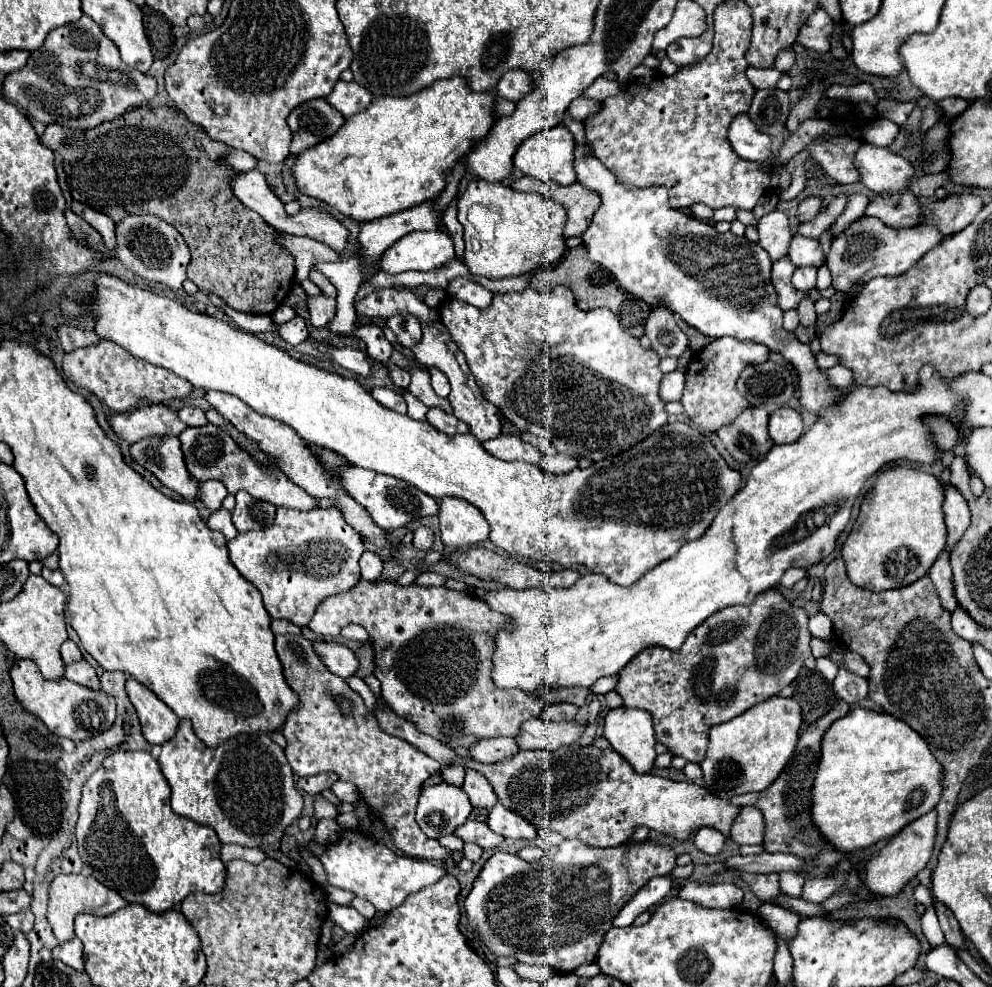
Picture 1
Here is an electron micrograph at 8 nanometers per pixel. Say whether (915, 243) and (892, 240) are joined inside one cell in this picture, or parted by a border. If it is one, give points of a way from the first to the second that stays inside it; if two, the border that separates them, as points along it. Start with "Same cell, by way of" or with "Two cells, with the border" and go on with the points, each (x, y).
Same cell, by way of (904, 239)

